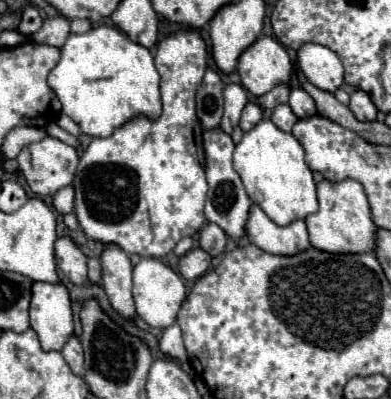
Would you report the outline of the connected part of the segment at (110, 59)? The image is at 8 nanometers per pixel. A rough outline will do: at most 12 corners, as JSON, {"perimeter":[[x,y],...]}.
{"perimeter":[[71,33],[47,83],[91,137],[161,113],[151,51]]}

